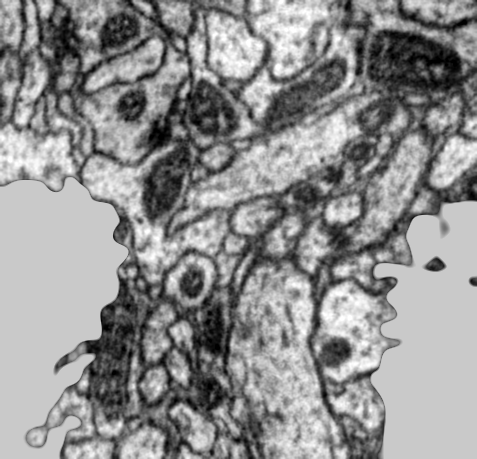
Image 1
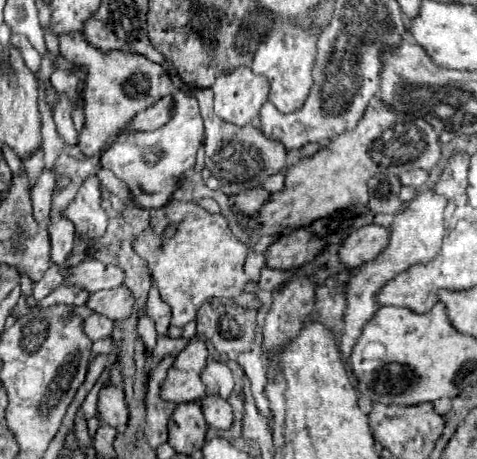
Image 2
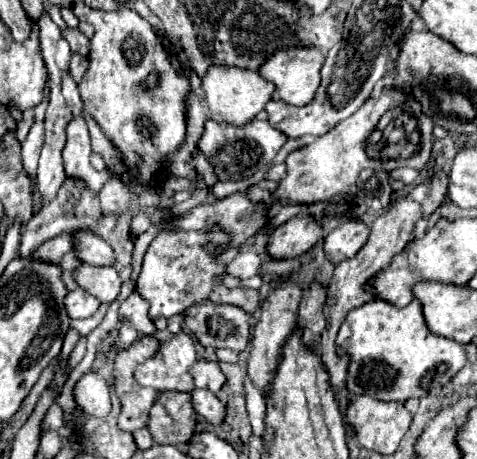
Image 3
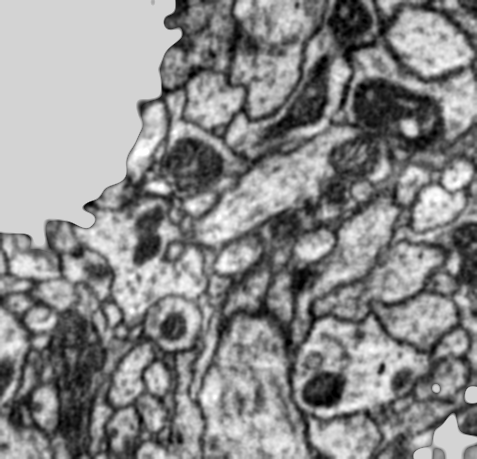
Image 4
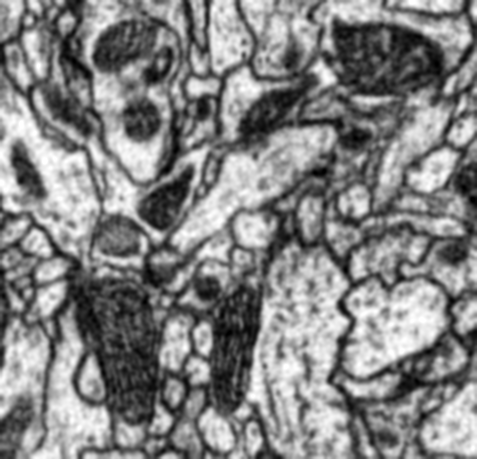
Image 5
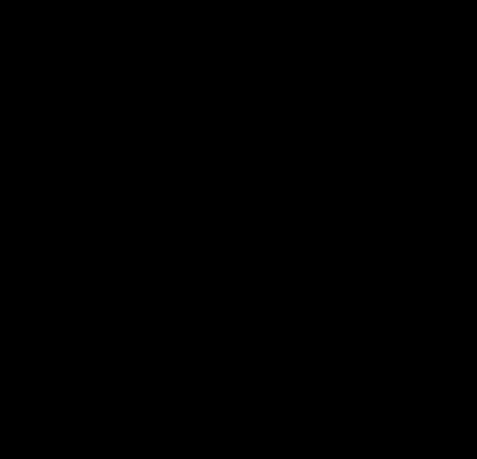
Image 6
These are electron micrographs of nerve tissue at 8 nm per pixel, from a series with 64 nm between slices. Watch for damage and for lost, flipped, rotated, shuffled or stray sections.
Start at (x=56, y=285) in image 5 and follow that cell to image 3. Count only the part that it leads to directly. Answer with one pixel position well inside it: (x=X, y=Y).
(x=80, y=305)

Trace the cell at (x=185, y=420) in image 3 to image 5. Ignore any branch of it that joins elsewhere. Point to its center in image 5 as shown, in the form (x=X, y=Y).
(x=174, y=390)

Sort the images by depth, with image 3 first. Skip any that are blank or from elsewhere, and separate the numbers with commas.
3, 2, 4, 1, 5

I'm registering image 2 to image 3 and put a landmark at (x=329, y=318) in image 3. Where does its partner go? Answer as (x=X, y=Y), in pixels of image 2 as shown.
(x=345, y=324)

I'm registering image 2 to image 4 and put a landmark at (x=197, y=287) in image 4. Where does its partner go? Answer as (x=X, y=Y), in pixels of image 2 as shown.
(x=244, y=282)

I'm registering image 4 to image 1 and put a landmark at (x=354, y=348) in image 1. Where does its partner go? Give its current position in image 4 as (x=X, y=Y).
(x=336, y=385)

